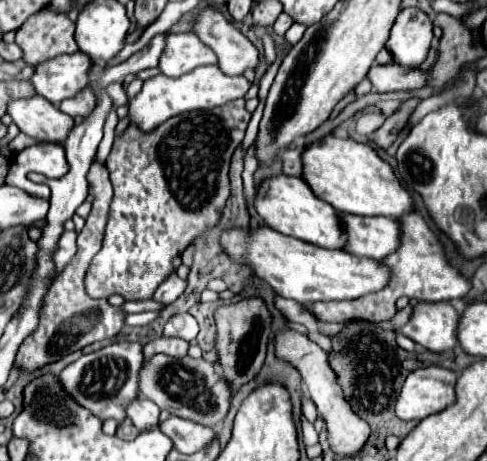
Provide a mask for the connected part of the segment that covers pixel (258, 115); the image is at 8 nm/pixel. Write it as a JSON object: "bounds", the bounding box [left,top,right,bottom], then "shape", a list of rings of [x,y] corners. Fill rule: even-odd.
{"bounds":[242,100,265,156],"shape":[[[265,100],[259,101],[257,108],[252,113],[251,120],[246,129],[245,137],[242,141],[244,156],[247,153],[247,149],[249,149],[249,147],[251,146],[251,144],[255,141],[257,137],[258,130],[259,130],[259,123],[263,115],[264,106],[265,106]]]}

